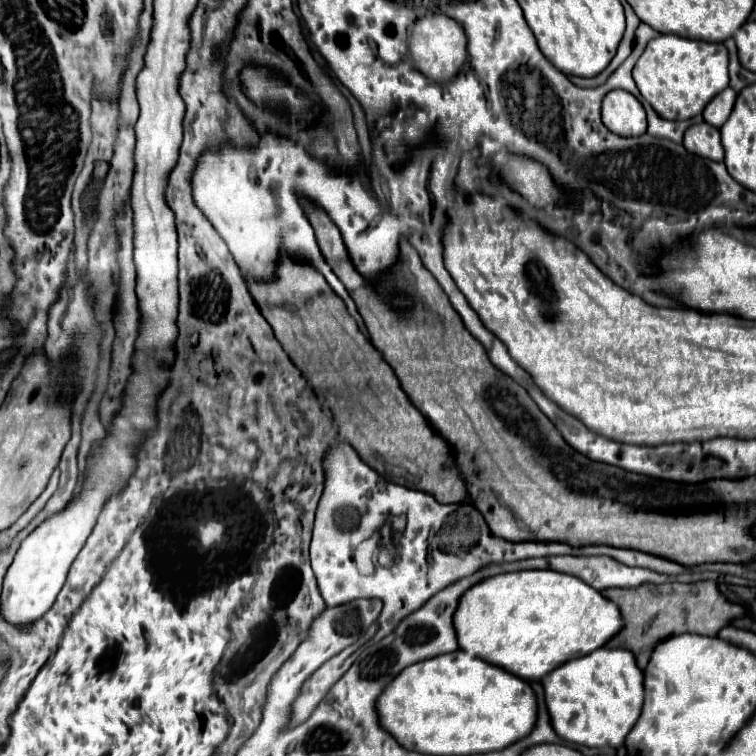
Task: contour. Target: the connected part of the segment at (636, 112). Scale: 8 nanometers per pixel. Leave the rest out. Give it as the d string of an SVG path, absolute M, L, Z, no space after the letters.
M614 89L602 101L602 123L620 137L644 135L646 111L632 93Z

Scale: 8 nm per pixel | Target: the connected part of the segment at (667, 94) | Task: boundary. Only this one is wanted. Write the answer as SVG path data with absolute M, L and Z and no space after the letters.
M678 35L652 39L634 67L634 81L654 111L670 121L690 119L728 87L728 49L722 43L694 41Z

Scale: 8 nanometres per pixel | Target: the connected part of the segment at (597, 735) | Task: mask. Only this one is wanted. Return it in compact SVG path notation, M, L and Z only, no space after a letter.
M598 649L586 657L560 665L542 681L546 707L556 733L586 747L622 747L644 705L644 673L626 649Z

